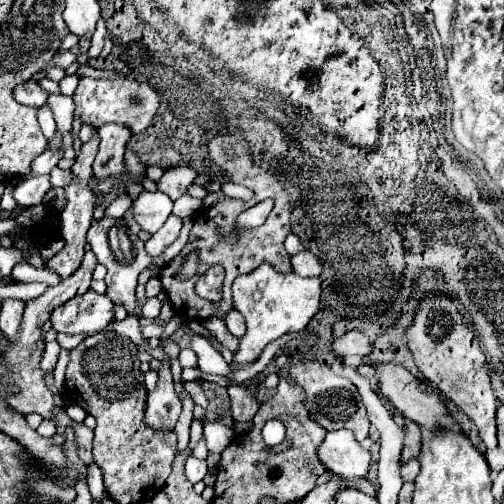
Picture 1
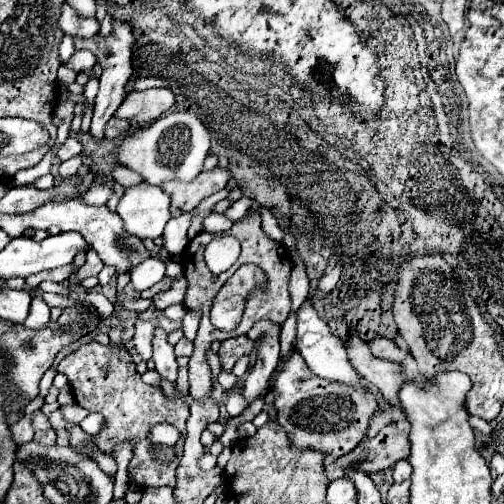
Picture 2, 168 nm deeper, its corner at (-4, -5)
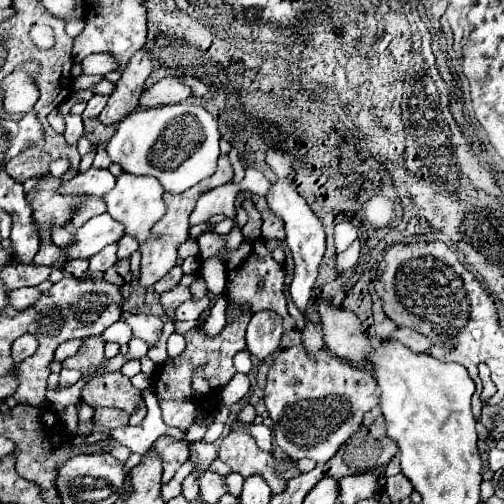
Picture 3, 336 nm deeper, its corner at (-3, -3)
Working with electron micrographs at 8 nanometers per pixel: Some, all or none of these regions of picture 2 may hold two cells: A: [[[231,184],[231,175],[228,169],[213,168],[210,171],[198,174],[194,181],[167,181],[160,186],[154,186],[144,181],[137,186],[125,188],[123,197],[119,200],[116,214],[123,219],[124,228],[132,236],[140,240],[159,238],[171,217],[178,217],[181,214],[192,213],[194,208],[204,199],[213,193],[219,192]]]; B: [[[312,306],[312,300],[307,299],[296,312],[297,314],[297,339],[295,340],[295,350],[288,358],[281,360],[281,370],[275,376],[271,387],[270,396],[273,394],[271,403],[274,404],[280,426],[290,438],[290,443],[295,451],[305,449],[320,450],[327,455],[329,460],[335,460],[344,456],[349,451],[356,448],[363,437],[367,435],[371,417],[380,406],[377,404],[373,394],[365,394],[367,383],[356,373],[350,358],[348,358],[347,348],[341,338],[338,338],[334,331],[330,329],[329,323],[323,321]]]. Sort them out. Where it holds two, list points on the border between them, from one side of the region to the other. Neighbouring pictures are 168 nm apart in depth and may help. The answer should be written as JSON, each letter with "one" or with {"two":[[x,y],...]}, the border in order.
{"A":{"two":[[159,187],[170,199],[169,211],[172,216]]},"B":{"two":[[295,350],[300,354],[305,364],[317,375],[329,380],[353,385],[364,391]]}}

